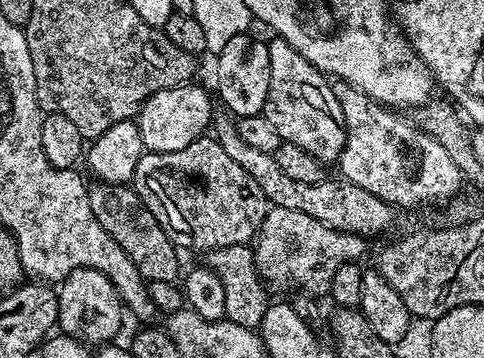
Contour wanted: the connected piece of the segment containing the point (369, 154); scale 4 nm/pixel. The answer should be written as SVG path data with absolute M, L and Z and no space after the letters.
M342 85L336 91L337 103L341 109L341 117L345 120L345 147L339 159L340 177L344 181L355 184L375 196L379 196L390 206L429 206L432 202L448 203L462 193L462 174L451 160L450 153L420 127L400 118L396 109L384 106L369 98L361 90L354 90L352 86Z

